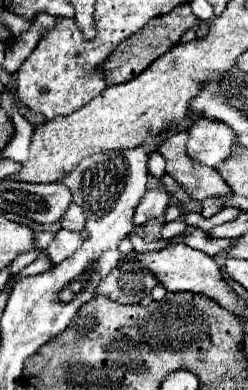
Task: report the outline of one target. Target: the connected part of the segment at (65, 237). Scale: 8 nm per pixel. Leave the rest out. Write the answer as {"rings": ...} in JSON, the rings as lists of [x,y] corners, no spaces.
{"rings":[[[59,229],[57,237],[51,241],[51,245],[45,249],[45,253],[49,255],[49,259],[57,265],[65,259],[69,259],[83,243],[85,239],[81,237],[81,233],[77,231],[69,231],[69,229]]]}

